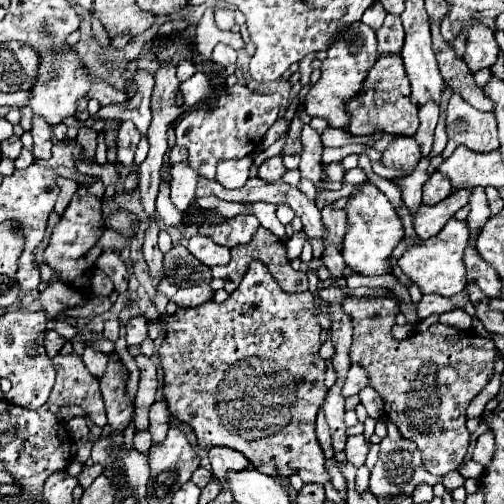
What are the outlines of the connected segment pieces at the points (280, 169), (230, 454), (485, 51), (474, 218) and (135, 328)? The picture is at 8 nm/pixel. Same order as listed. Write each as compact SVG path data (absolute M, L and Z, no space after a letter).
M278 155L278 157L272 157L272 159L268 159L268 161L264 161L264 163L260 165L260 169L258 169L258 177L264 179L264 181L268 181L268 183L280 179L284 173L286 173L286 167L284 167L280 155Z
M210 447L208 459L212 463L214 475L226 475L226 471L240 471L250 465L248 459L244 459L244 455L232 451L230 447Z
M472 23L468 27L468 39L464 49L464 61L470 71L478 71L484 67L492 67L498 55L498 45L494 41L494 33L482 23Z
M476 187L472 189L472 199L470 199L470 215L468 215L468 227L470 231L476 231L480 227L484 227L484 223L488 221L490 211L488 211L488 201L484 195L484 189Z
M132 317L128 321L128 325L126 325L126 343L128 345L140 345L146 339L146 335L148 335L146 323L148 321L144 317Z

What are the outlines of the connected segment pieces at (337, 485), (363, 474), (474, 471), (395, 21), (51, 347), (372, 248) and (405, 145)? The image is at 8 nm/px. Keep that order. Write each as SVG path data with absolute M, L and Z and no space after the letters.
M334 459L326 461L326 465L328 465L328 469L330 469L334 489L336 489L336 491L338 491L338 495L346 501L346 481L344 481L344 475L340 473L340 469L338 469L338 465L336 465L336 461L334 461Z
M365 464L357 468L355 490L358 494L363 494L369 491L369 478L370 471Z
M472 459L466 461L458 471L460 471L460 475L466 477L466 479L468 479L468 477L472 477L472 479L482 479L482 475L484 475L484 467L482 467L480 463L472 461Z
M386 15L384 25L376 29L378 53L398 53L404 43L404 29L400 15Z
M48 331L48 333L46 333L46 339L44 339L44 349L46 349L48 357L56 357L58 351L62 349L62 345L64 345L66 341L68 341L68 339L62 337L62 335L58 335L56 331Z
M370 181L356 185L356 191L346 201L346 235L344 235L344 247L342 257L348 267L352 267L356 273L362 275L384 275L390 271L386 259L390 257L392 249L398 245L398 241L404 237L402 223L388 201L388 197Z
M396 137L394 143L384 151L382 155L382 163L386 167L394 167L394 169L402 169L406 173L412 173L420 161L422 153L418 143L414 141L414 137Z

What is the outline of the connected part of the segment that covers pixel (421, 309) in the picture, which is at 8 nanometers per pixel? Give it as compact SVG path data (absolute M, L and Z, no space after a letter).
M422 295L416 309L418 309L420 319L426 319L432 313L450 311L450 309L454 309L454 305L450 303L450 299L444 299L444 297L438 297L438 295Z

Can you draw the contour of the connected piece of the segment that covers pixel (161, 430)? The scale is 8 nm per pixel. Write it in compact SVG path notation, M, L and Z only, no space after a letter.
M156 401L152 407L150 407L150 435L152 435L152 443L158 445L166 439L166 433L168 433L168 427L170 427L170 415L168 415L168 405L164 401Z

